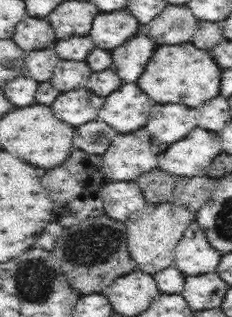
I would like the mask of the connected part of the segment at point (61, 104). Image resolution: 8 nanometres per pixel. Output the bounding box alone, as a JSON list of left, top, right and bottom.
[52,87,105,127]

